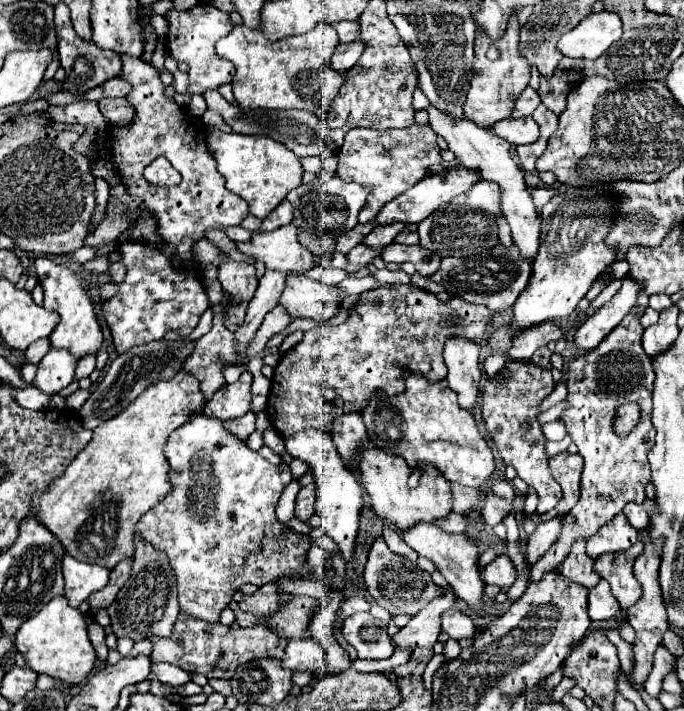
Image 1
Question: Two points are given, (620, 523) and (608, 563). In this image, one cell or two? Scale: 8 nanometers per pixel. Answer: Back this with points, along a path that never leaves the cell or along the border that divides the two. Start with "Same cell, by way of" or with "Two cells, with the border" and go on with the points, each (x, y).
Two cells, with the border (595, 560), (603, 554), (627, 551), (640, 539)

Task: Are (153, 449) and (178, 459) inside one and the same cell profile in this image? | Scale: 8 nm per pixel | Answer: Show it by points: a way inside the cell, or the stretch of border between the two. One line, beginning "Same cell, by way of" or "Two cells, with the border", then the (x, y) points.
Two cells, with the border (165, 497), (171, 491), (172, 484), (168, 481), (170, 466), (164, 449), (166, 448), (170, 433), (173, 433), (177, 428), (180, 428), (189, 421)

